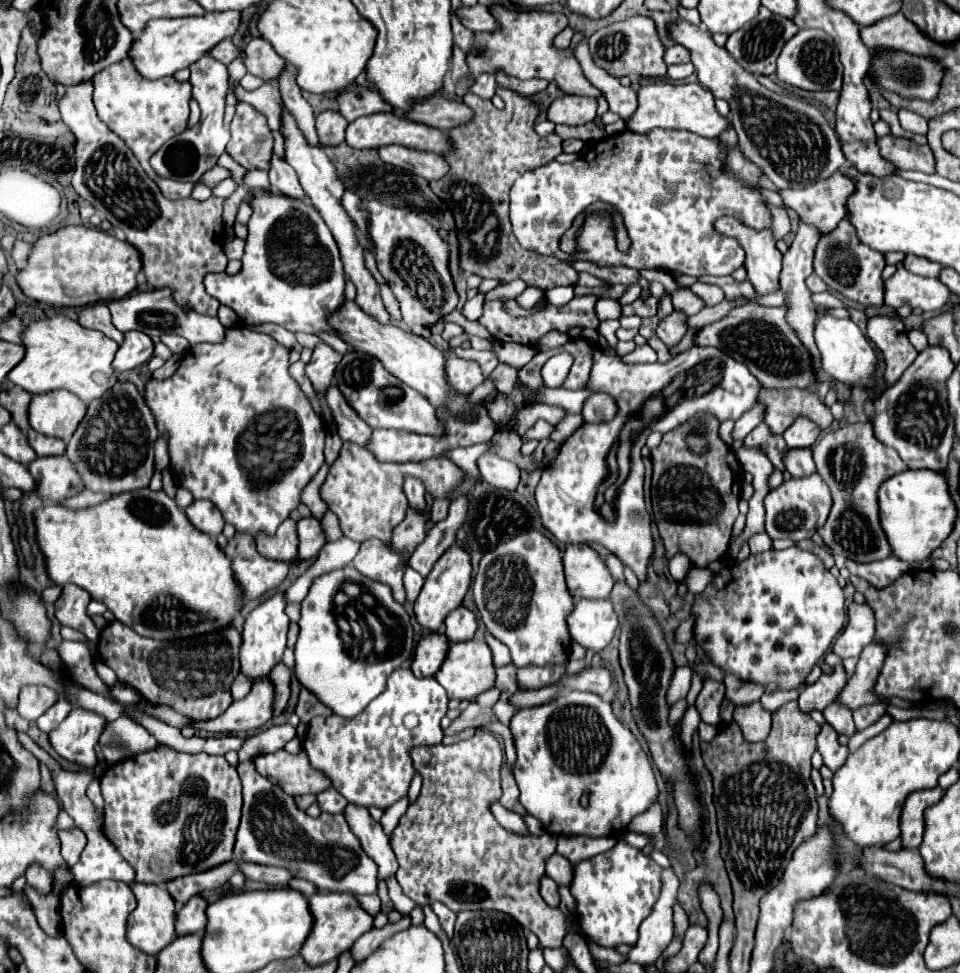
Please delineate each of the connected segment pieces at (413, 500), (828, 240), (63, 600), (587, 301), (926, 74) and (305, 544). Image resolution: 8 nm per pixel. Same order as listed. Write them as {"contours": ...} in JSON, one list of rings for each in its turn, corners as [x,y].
{"contours":[[[[406,476],[404,478],[404,494],[410,502],[410,506],[414,508],[424,508],[426,502],[424,502],[424,484],[420,484],[420,480],[416,480],[414,476]]],[[[844,218],[838,228],[828,234],[822,236],[818,246],[816,246],[816,256],[814,256],[814,272],[832,288],[836,290],[840,296],[854,300],[862,306],[882,306],[882,296],[884,296],[884,286],[882,286],[882,268],[886,266],[884,254],[864,246],[858,238],[856,232],[852,228],[852,224],[848,222],[848,218]]],[[[64,584],[62,596],[56,600],[56,618],[62,626],[70,626],[80,630],[90,642],[98,640],[100,630],[94,626],[90,616],[86,614],[86,606],[92,600],[88,592],[76,584]]],[[[582,296],[582,298],[572,298],[566,306],[552,306],[552,304],[548,304],[548,308],[544,308],[544,310],[540,310],[540,312],[534,312],[532,316],[528,316],[528,318],[514,318],[514,316],[510,316],[506,310],[504,310],[504,306],[502,306],[502,302],[486,302],[484,304],[484,314],[482,314],[482,318],[480,318],[480,324],[482,326],[486,326],[488,328],[488,332],[496,338],[496,340],[500,340],[500,342],[516,342],[516,340],[530,340],[530,342],[518,342],[518,344],[530,344],[530,346],[536,346],[538,344],[538,340],[544,336],[544,334],[548,334],[548,332],[552,332],[552,330],[558,330],[558,332],[570,332],[572,328],[598,328],[598,324],[600,324],[600,320],[598,320],[598,316],[596,316],[596,312],[594,312],[594,304],[596,304],[596,296]]],[[[884,52],[872,58],[872,70],[880,86],[906,98],[936,98],[944,70],[934,60],[904,52]]],[[[302,518],[298,522],[298,538],[300,538],[300,546],[298,546],[298,558],[300,560],[310,560],[314,556],[318,556],[320,548],[328,542],[326,534],[320,526],[318,518]]]]}

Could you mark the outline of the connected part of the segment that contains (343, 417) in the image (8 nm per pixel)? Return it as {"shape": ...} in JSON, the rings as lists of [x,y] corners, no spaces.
{"shape":[[[332,384],[328,388],[328,406],[334,414],[334,420],[338,424],[338,434],[344,442],[354,442],[360,446],[368,444],[368,436],[372,436],[372,428],[368,428],[368,424],[364,424],[364,420],[360,420],[360,416],[356,414],[356,410],[344,400],[344,394],[336,388],[336,384]]]}

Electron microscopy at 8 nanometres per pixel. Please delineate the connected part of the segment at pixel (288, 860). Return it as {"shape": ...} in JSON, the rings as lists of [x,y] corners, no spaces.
{"shape":[[[240,762],[238,774],[242,780],[244,806],[242,806],[242,822],[240,822],[240,828],[236,834],[236,846],[234,846],[236,860],[286,868],[288,872],[292,872],[294,878],[312,882],[318,888],[318,892],[350,892],[354,896],[376,892],[376,888],[378,888],[376,864],[372,860],[368,860],[368,856],[364,854],[360,840],[352,834],[344,814],[324,814],[322,812],[318,818],[310,818],[306,812],[302,812],[296,806],[292,796],[288,796],[280,786],[272,784],[262,774],[258,774],[254,762]]]}

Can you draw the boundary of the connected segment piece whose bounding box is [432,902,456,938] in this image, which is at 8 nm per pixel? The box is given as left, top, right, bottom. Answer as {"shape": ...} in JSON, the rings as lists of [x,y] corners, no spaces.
{"shape":[[[440,902],[432,904],[432,910],[438,914],[440,924],[442,924],[444,932],[448,934],[448,938],[452,938],[452,932],[454,932],[454,922],[456,922],[456,912],[452,912],[446,904],[440,904]]]}

